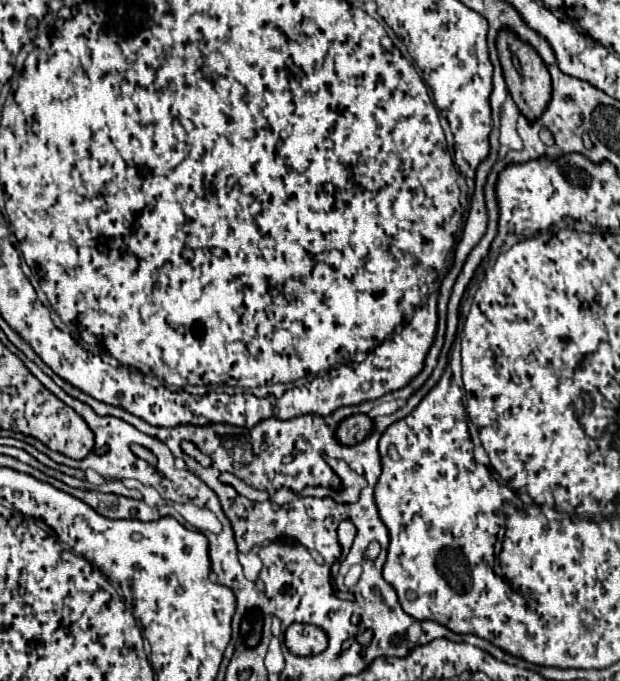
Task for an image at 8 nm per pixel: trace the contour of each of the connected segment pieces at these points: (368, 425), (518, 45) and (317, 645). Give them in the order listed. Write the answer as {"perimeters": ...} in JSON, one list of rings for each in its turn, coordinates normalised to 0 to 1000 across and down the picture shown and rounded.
{"perimeters":[[[[568,609],[555,615],[542,633],[542,642],[552,653],[574,653],[600,636],[600,615],[594,609]]],[[[810,46],[800,57],[800,69],[803,69],[803,84],[810,93],[810,104],[813,104],[813,116],[819,125],[819,137],[826,142],[826,148],[832,151],[835,163],[842,169],[848,169],[852,178],[871,175],[874,163],[881,163],[884,151],[887,151],[887,140],[890,140],[890,125],[887,125],[887,107],[877,98],[874,87],[865,81],[865,75],[842,63],[829,48]]],[[[471,915],[461,924],[461,935],[458,935],[461,950],[481,962],[481,965],[494,965],[519,959],[529,947],[529,935],[526,930],[510,921],[510,918],[487,918],[487,915]]]]}

